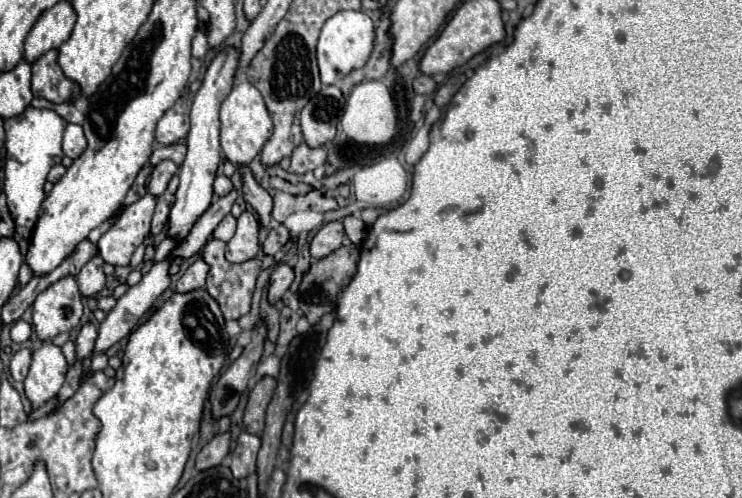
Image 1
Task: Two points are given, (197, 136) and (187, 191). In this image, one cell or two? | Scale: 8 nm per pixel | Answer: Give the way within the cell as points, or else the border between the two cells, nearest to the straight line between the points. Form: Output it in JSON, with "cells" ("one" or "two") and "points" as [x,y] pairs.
{"cells":"one","points":[[196,184]]}

